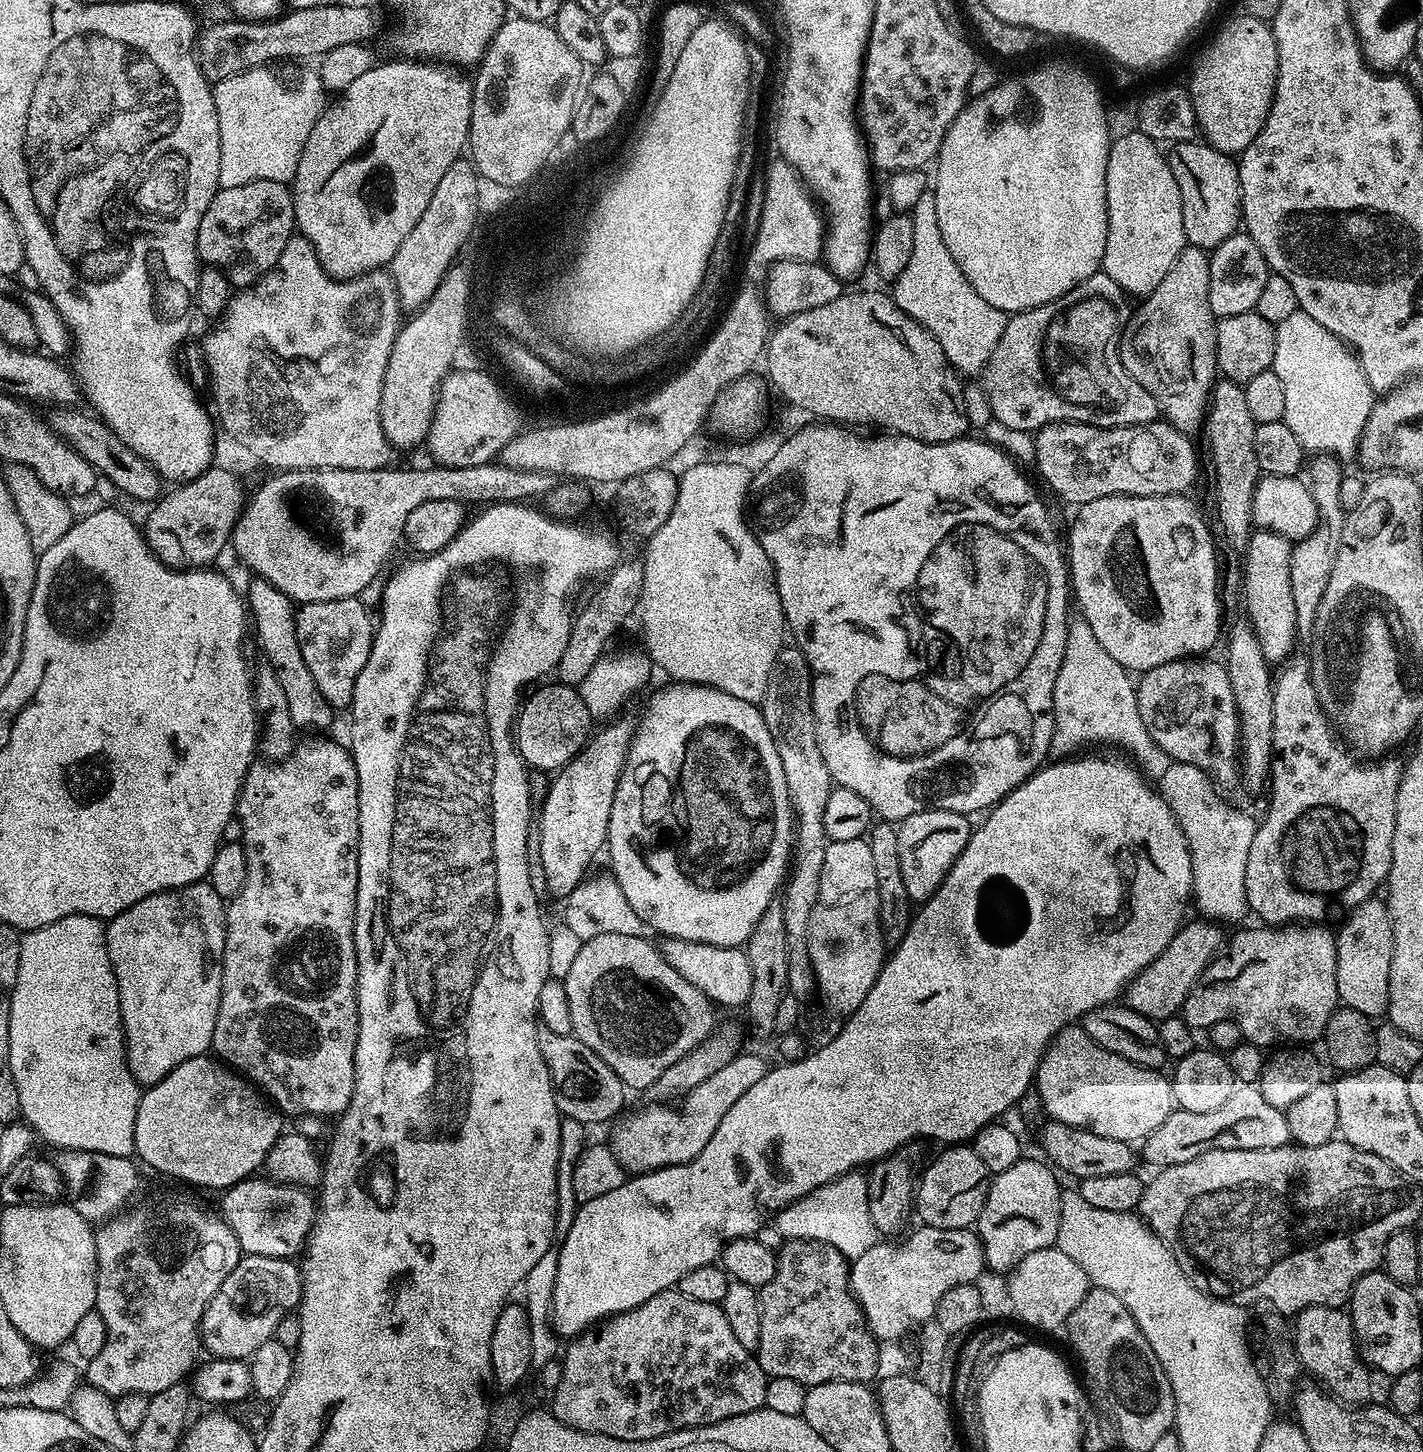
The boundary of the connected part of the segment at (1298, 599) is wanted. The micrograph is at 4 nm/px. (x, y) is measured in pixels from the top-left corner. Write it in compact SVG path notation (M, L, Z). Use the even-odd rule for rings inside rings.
M1335 456L1311 457L1306 468L1310 481L1314 506L1318 506L1318 522L1314 530L1304 540L1297 540L1292 546L1290 558L1290 590L1294 594L1294 614L1296 626L1300 630L1311 629L1322 594L1326 594L1326 582L1330 582L1330 570L1334 570L1334 558L1338 558L1338 546L1342 542L1345 513L1338 498L1338 486L1342 475L1341 463Z

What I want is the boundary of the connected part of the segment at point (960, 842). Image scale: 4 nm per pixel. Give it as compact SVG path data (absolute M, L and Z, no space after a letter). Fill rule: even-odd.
M927 808L898 824L898 862L902 862L902 882L908 899L923 902L935 894L946 878L950 866L962 854L966 842L972 836L973 825L962 812Z

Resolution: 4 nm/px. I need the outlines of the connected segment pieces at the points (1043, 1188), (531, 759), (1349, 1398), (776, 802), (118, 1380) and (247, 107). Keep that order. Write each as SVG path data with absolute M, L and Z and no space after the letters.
M1022 1158L1010 1166L1010 1170L1002 1170L991 1177L988 1197L974 1225L984 1247L984 1263L991 1271L993 1268L1003 1274L1011 1273L1026 1254L1056 1243L1062 1187L1056 1181L1057 1173L1041 1160Z
M559 682L539 685L529 699L523 701L514 724L514 743L527 767L557 772L564 768L587 744L594 718L582 701L577 687Z
M1308 1307L1295 1317L1295 1332L1292 1339L1300 1359L1301 1369L1312 1375L1331 1395L1335 1396L1345 1406L1364 1406L1372 1396L1372 1376L1367 1364L1364 1363L1359 1348L1356 1347L1356 1336L1353 1334L1351 1315L1341 1307Z
M668 682L648 700L644 708L644 717L635 725L632 733L632 745L620 775L620 781L614 794L614 806L610 808L610 826L608 827L608 843L606 856L612 859L611 875L616 877L618 886L622 886L622 894L626 894L626 902L642 918L642 922L652 931L661 932L661 937L674 940L689 940L710 946L726 946L738 948L747 945L750 934L758 926L762 914L772 900L777 899L786 873L790 868L790 857L794 852L794 844L790 839L790 829L794 824L794 813L788 798L786 774L782 774L782 758L778 758L778 746L774 746L774 738L770 738L770 730L764 721L763 711L750 702L742 702L742 698L734 698L734 694L726 694L721 688L707 684L686 684Z
M204 1206L194 1230L186 1230L182 1246L190 1252L182 1260L182 1272L176 1276L176 1286L172 1282L172 1290L162 1280L160 1288L152 1290L124 1288L116 1280L112 1282L114 1290L110 1290L110 1280L96 1284L94 1311L106 1322L106 1342L98 1358L87 1361L86 1380L108 1397L136 1394L151 1398L155 1392L181 1383L197 1363L196 1351L202 1348L198 1335L202 1314L218 1286L226 1282L226 1274L238 1266L242 1253L238 1238L234 1238L226 1222Z
M268 66L251 68L212 84L220 139L220 188L259 180L288 184L296 176L302 146L326 107L326 89L319 71L304 72L300 80L287 84L272 70Z

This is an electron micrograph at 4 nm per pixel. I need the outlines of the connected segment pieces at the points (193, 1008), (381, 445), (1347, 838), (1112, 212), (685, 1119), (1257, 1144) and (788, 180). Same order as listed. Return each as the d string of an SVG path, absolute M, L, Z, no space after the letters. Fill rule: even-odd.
M206 882L155 892L107 921L104 937L118 986L130 1074L137 1084L162 1082L170 1070L211 1049L227 925L226 901Z
M294 234L286 242L286 250L282 250L276 266L255 284L239 289L225 306L222 315L213 323L216 325L204 336L202 355L207 379L209 381L212 379L212 396L216 399L215 415L218 417L219 427L221 424L228 431L229 438L237 440L254 459L261 460L266 467L272 468L268 470L294 468L374 470L389 467L391 460L388 459L394 455L394 449L382 430L380 399L386 362L390 358L390 350L394 346L394 338L400 330L401 323L402 309L391 271L377 270L355 276L352 280L338 280L334 276L329 276L327 270L318 262L318 254L314 254L314 246L310 246L306 237Z
M1296 654L1285 660L1275 673L1272 689L1272 797L1268 800L1268 813L1264 821L1259 821L1254 842L1250 842L1250 854L1246 857L1248 906L1251 915L1256 915L1260 919L1257 921L1268 926L1296 926L1301 922L1324 926L1329 923L1327 920L1340 922L1362 902L1373 899L1379 893L1376 891L1379 888L1381 891L1387 881L1392 865L1398 786L1404 776L1405 765L1388 759L1356 764L1349 745L1338 735L1318 702L1310 664L1305 657L1303 660Z
M1132 130L1113 139L1106 162L1108 233L1102 270L1132 298L1150 295L1186 247L1182 194L1178 194L1168 156L1160 151L1157 141Z
M743 1055L734 1058L734 1062L722 1066L722 1070L717 1070L711 1078L706 1078L706 1082L694 1086L690 1094L683 1097L680 1112L676 1106L669 1106L664 1102L656 1102L652 1108L644 1108L641 1112L634 1112L630 1116L621 1115L615 1121L616 1129L612 1132L611 1155L616 1156L621 1166L632 1174L641 1172L653 1172L655 1168L665 1168L666 1166L678 1166L693 1160L714 1138L714 1130L718 1130L718 1122L726 1118L726 1110L758 1082L766 1071L766 1063L760 1056L753 1060L744 1060Z
M1240 1084L1230 1102L1226 1102L1226 1106L1218 1106L1218 1110L1210 1110L1206 1114L1173 1110L1166 1122L1162 1122L1162 1126L1142 1142L1142 1160L1159 1170L1178 1162L1190 1162L1190 1158L1198 1158L1198 1154L1206 1154L1210 1150L1283 1148L1291 1140L1285 1110L1270 1106L1256 1084Z
M776 158L768 168L764 186L765 202L760 225L750 240L749 266L767 270L780 260L819 261L824 251L826 220L805 179L787 160Z

